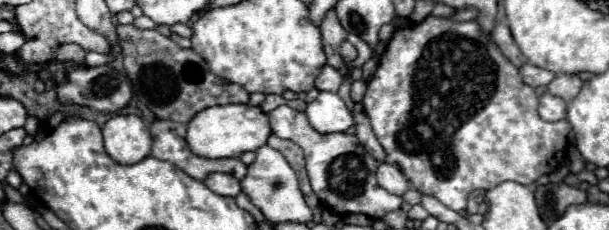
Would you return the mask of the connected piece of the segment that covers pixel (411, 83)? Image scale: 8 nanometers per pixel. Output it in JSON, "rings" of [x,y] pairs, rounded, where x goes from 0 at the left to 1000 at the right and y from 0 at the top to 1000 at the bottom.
{"rings":[[[703,70],[700,87],[693,87],[690,104],[680,113],[667,113],[667,122],[654,122],[647,139],[647,157],[640,165],[640,191],[634,209],[634,226],[627,235],[621,296],[614,313],[614,330],[604,348],[604,383],[594,435],[598,487],[608,513],[608,539],[614,557],[614,583],[621,600],[621,617],[627,626],[627,643],[637,670],[640,704],[650,704],[663,765],[677,791],[677,809],[683,826],[690,826],[693,843],[706,843],[713,861],[719,861],[729,896],[759,922],[765,913],[768,887],[768,852],[778,826],[805,826],[831,783],[844,783],[851,800],[874,800],[880,791],[890,757],[906,757],[923,687],[926,687],[926,652],[929,652],[929,617],[933,617],[933,574],[936,574],[936,539],[933,522],[920,522],[920,530],[897,530],[883,504],[883,417],[880,400],[864,374],[854,339],[851,296],[818,217],[818,200],[811,191],[811,174],[805,165],[805,148],[791,139],[785,96],[745,96],[739,78],[716,78],[716,70]]]}

